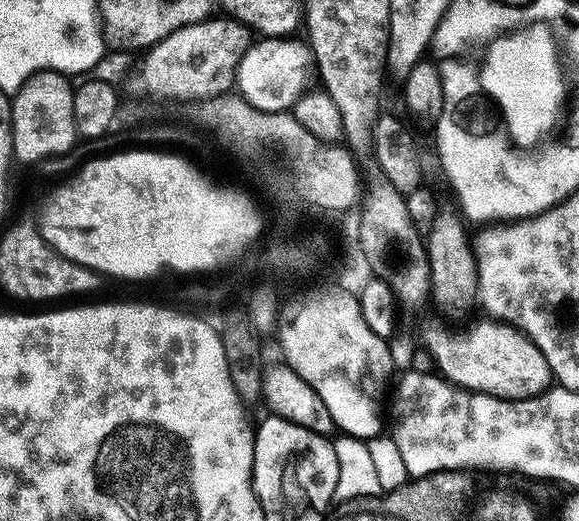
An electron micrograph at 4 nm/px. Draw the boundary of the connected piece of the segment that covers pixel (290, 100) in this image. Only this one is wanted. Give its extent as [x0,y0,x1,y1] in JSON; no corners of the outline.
[237,37,315,111]

